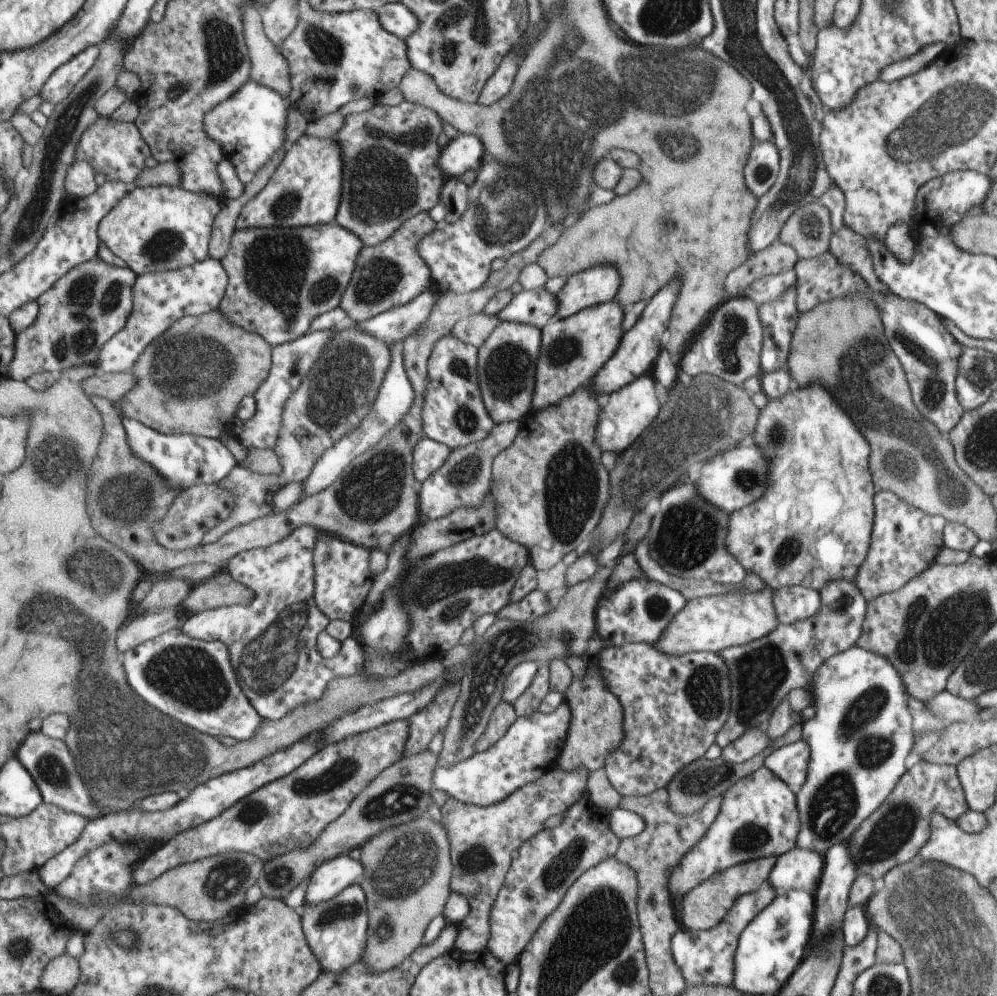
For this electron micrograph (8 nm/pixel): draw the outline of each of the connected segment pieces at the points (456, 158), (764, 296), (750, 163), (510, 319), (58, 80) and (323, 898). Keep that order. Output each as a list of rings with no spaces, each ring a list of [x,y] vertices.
[[[461,133],[449,140],[436,158],[436,167],[443,178],[459,178],[464,172],[475,170],[483,158],[481,141],[472,134]]]
[[[793,271],[765,275],[755,279],[745,290],[742,290],[742,296],[753,301],[755,305],[760,305],[777,300],[783,291],[795,284],[796,274]]]
[[[753,140],[742,173],[745,188],[753,197],[765,194],[778,173],[778,154],[774,143]]]
[[[544,288],[522,290],[512,295],[511,300],[501,308],[495,318],[499,322],[531,325],[540,329],[555,317],[558,307],[555,296]]]
[[[99,45],[86,48],[85,51],[74,56],[73,59],[54,72],[54,75],[42,88],[40,97],[45,101],[58,105],[82,82],[82,78],[94,67],[99,57]]]
[[[345,854],[325,861],[312,874],[305,905],[315,906],[335,898],[347,887],[359,883],[364,870],[361,860]]]

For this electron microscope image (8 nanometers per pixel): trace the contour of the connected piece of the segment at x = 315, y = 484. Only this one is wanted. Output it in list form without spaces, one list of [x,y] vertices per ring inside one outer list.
[[[401,342],[388,346],[388,350],[390,352],[389,368],[387,368],[385,378],[381,382],[377,398],[373,402],[373,407],[370,408],[370,411],[366,414],[366,418],[363,418],[353,431],[349,431],[341,440],[330,446],[323,453],[322,458],[315,463],[307,480],[301,483],[306,497],[319,494],[322,490],[329,488],[345,472],[351,462],[357,461],[357,457],[361,453],[376,445],[380,441],[380,438],[401,421],[404,414],[410,409],[414,392],[402,363]]]

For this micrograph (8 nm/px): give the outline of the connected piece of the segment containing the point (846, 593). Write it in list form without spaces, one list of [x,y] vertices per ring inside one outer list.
[[[845,579],[829,581],[819,588],[818,595],[820,605],[816,615],[791,624],[779,623],[773,632],[761,639],[724,648],[719,653],[730,676],[729,718],[714,740],[719,748],[727,746],[750,728],[768,726],[775,708],[794,689],[808,690],[812,698],[817,668],[830,656],[856,644],[869,606],[857,585]]]

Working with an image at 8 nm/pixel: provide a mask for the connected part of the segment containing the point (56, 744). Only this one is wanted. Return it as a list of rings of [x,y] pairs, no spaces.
[[[41,730],[35,731],[28,734],[25,742],[19,747],[16,757],[28,768],[31,776],[34,776],[39,788],[42,789],[45,803],[49,802],[68,811],[81,813],[90,822],[96,821],[92,819],[99,815],[105,816],[106,810],[91,800],[89,790],[85,788],[85,782],[77,772],[75,760],[66,741],[47,736]]]

